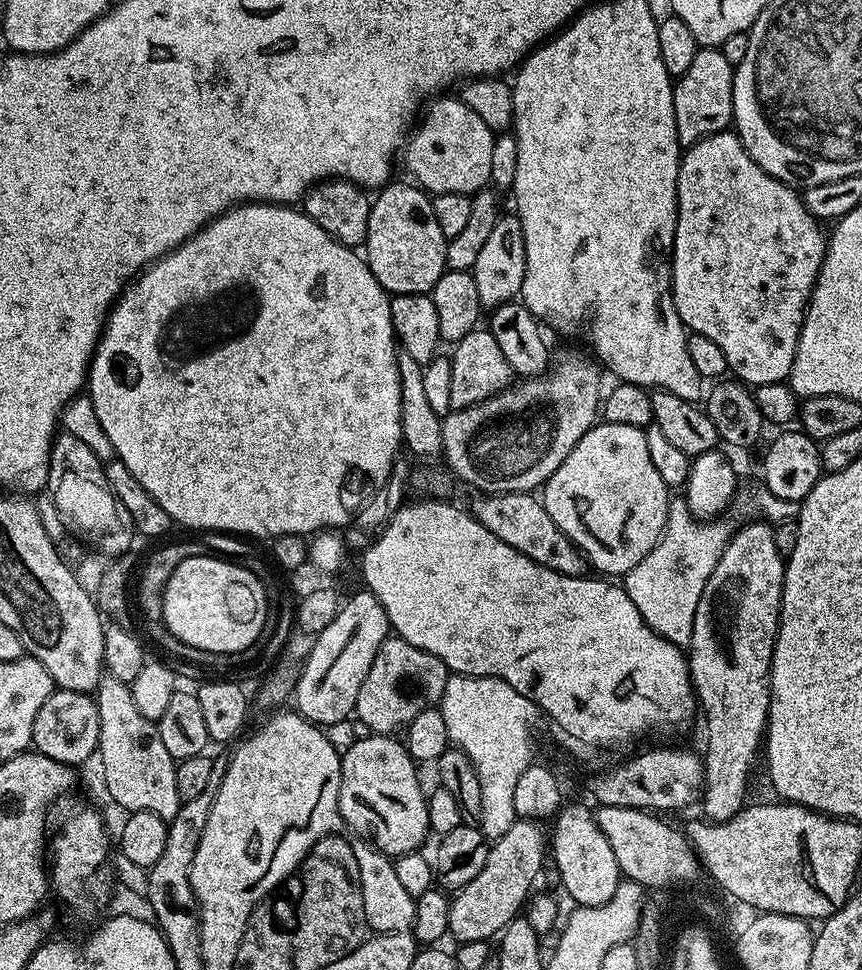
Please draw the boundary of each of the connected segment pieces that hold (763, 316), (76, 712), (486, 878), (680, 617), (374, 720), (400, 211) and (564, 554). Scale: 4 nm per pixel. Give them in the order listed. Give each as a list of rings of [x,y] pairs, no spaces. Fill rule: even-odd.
[[[729,130],[710,134],[710,138],[702,138],[691,145],[680,157],[678,170],[678,190],[676,191],[676,233],[672,243],[672,297],[678,310],[678,318],[684,323],[689,333],[697,332],[711,340],[726,354],[728,372],[737,381],[749,386],[762,384],[778,384],[787,381],[792,374],[794,354],[798,346],[800,331],[804,325],[804,315],[808,313],[808,300],[816,285],[820,267],[824,261],[824,253],[828,250],[826,232],[823,232],[821,221],[815,220],[806,210],[801,193],[791,184],[783,184],[778,178],[766,174],[750,154],[746,154],[746,146],[742,146],[740,137]]]
[[[65,688],[53,690],[50,698],[42,702],[42,710],[38,710],[34,718],[31,747],[46,758],[54,758],[54,762],[79,766],[97,752],[99,746],[100,719],[95,699],[86,692]]]
[[[519,818],[514,826],[510,826],[510,830],[506,830],[506,834],[502,834],[502,838],[491,841],[486,854],[486,866],[478,870],[478,878],[474,878],[451,897],[448,927],[451,939],[465,944],[479,940],[491,941],[499,937],[505,926],[517,919],[529,903],[534,892],[532,883],[543,870],[544,860],[546,864],[546,849],[549,844],[543,823]]]
[[[669,499],[668,517],[660,540],[622,578],[624,592],[638,606],[638,614],[671,644],[686,646],[690,642],[698,598],[702,598],[702,590],[706,590],[706,582],[714,574],[714,566],[718,566],[734,531],[734,524],[724,519],[698,520],[684,499]]]
[[[395,634],[389,635],[388,639],[382,642],[382,646],[378,646],[378,654],[374,654],[374,662],[370,662],[370,674],[366,674],[366,682],[362,682],[362,690],[358,690],[355,719],[361,725],[364,723],[369,733],[396,734],[399,728],[401,731],[410,721],[418,718],[422,710],[439,705],[449,675],[446,665],[434,654],[401,640]]]
[[[389,182],[383,185],[372,200],[370,226],[362,245],[366,253],[368,269],[374,274],[376,281],[384,287],[384,291],[389,294],[398,296],[419,292],[428,294],[438,282],[438,278],[442,278],[442,274],[446,271],[449,237],[442,234],[442,229],[438,227],[438,218],[434,218],[432,196],[415,183],[396,183]]]
[[[497,492],[484,494],[470,507],[471,515],[490,530],[490,534],[497,536],[506,546],[521,552],[526,558],[530,558],[536,564],[544,568],[554,570],[563,576],[582,576],[589,571],[590,565],[584,558],[583,552],[558,530],[554,518],[544,509],[539,499],[535,500],[532,492]]]

